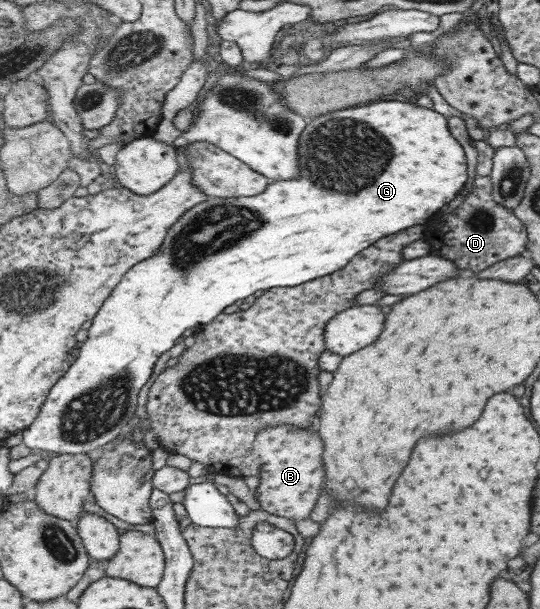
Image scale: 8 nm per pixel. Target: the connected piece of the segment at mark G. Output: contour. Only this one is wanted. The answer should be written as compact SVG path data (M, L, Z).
M378 101L318 116L318 118L309 120L306 130L302 133L300 153L302 172L300 172L298 178L294 180L272 180L270 186L261 195L255 197L225 199L210 196L206 202L202 202L186 212L182 219L177 224L174 224L158 255L138 262L136 266L130 268L124 274L122 282L112 290L110 297L102 304L100 312L92 318L91 325L87 329L87 338L79 345L74 364L70 365L70 371L54 385L54 392L50 392L50 400L46 400L40 406L38 419L34 420L32 425L22 431L22 442L28 448L36 452L47 450L51 454L89 453L95 455L104 444L112 443L118 439L118 436L130 431L128 424L136 416L140 390L148 384L150 376L154 374L154 367L158 363L160 356L180 343L189 328L202 328L208 323L212 323L228 306L236 304L238 300L244 300L244 298L252 296L258 290L296 287L310 283L312 280L332 275L333 272L344 270L346 264L353 262L363 251L373 247L374 243L378 243L388 236L398 235L408 230L408 228L426 224L428 220L432 219L432 216L435 216L442 208L450 204L460 194L464 184L468 182L466 152L464 152L464 146L452 136L450 126L448 126L448 117L436 112L436 110L424 108L416 103Z

